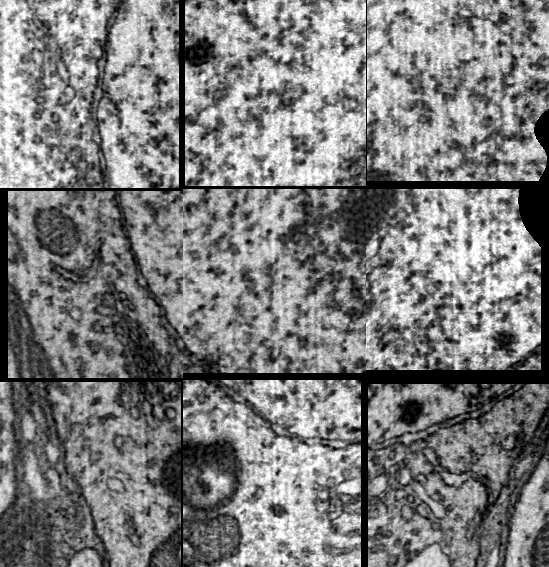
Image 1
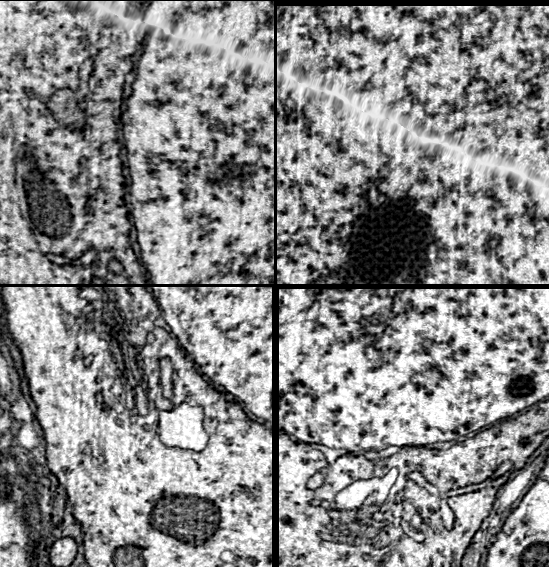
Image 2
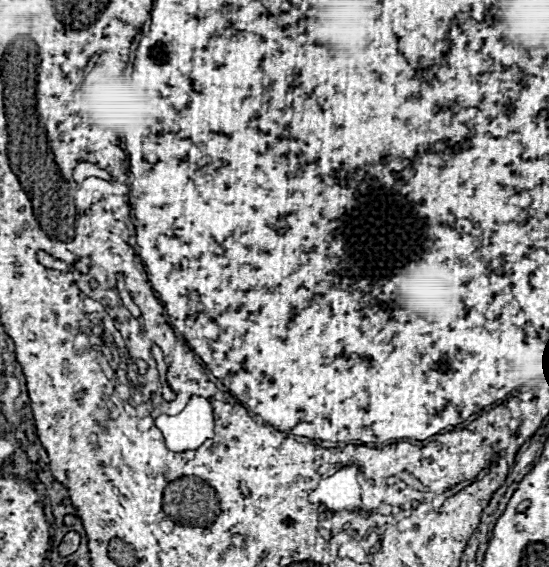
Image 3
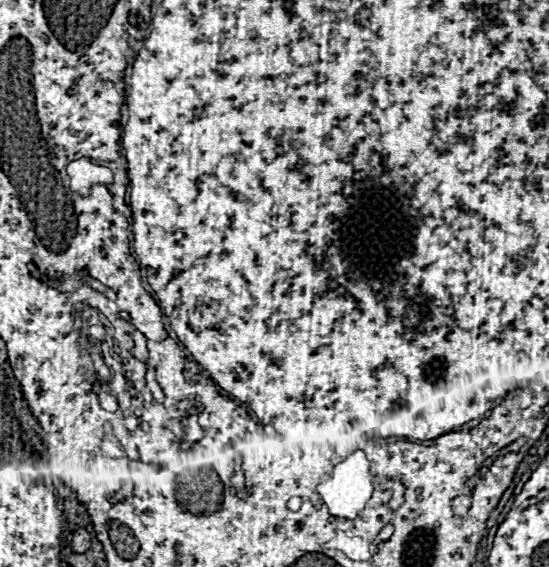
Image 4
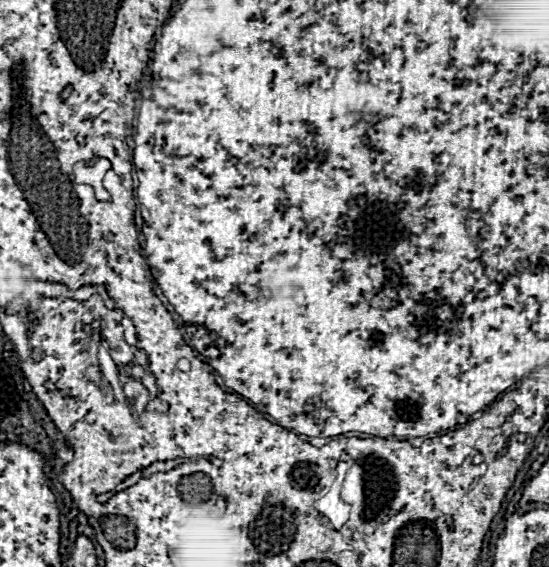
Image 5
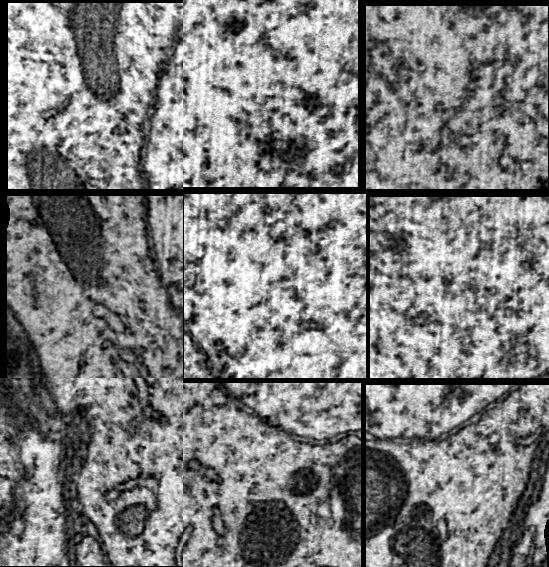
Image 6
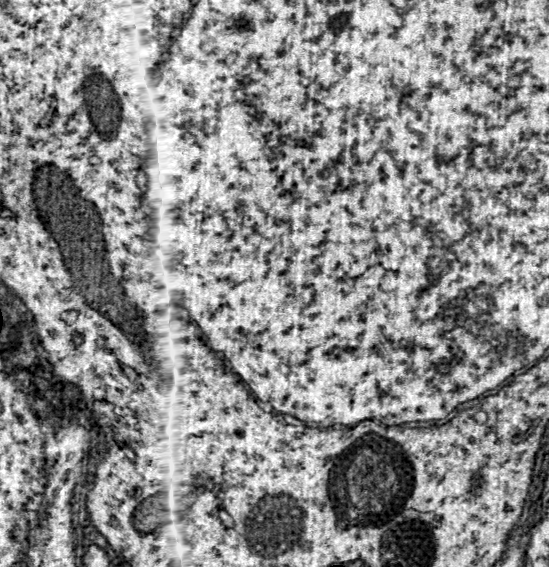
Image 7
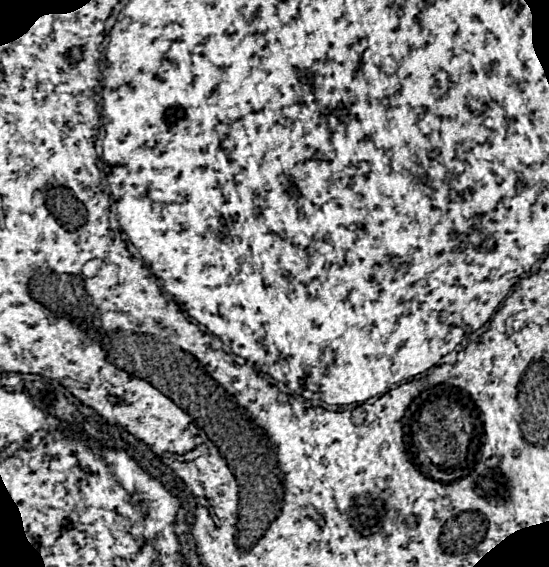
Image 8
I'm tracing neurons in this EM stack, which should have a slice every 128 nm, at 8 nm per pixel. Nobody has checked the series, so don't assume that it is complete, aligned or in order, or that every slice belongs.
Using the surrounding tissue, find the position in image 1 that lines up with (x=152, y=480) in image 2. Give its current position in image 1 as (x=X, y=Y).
(x=171, y=490)

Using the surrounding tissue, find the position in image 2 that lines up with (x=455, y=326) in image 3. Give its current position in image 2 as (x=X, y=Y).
(x=469, y=341)

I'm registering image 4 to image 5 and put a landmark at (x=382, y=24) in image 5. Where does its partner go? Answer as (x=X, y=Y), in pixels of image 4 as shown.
(x=376, y=25)

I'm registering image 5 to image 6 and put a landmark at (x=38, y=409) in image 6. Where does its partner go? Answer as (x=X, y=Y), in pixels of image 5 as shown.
(x=38, y=410)

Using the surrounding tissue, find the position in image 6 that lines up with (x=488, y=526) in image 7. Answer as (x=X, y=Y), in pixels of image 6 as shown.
(x=489, y=537)

